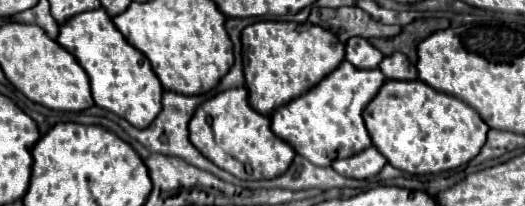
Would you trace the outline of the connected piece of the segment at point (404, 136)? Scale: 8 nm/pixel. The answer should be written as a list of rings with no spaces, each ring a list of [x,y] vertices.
[[[386,80],[364,110],[364,124],[380,154],[408,174],[438,174],[466,164],[480,152],[488,132],[476,110],[458,98],[440,94],[422,80]]]

